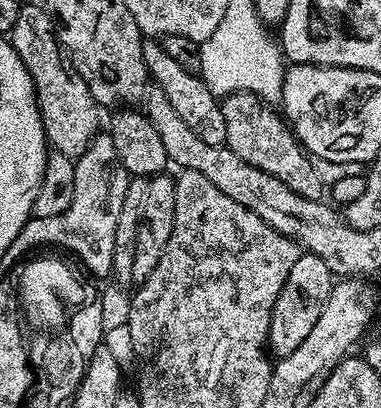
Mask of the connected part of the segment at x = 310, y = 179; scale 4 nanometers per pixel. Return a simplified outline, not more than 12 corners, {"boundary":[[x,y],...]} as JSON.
{"boundary":[[250,91],[224,96],[227,146],[299,197],[327,183],[292,126]]}

